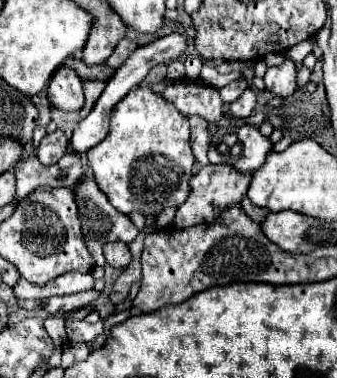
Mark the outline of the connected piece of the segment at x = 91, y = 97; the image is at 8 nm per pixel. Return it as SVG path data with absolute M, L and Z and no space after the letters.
M86 81L84 83L84 95L86 95L86 105L84 105L84 109L80 111L80 115L82 115L82 119L92 111L92 107L94 107L94 103L98 101L98 97L102 95L102 91L104 91L104 87L106 87L106 83L104 81Z

